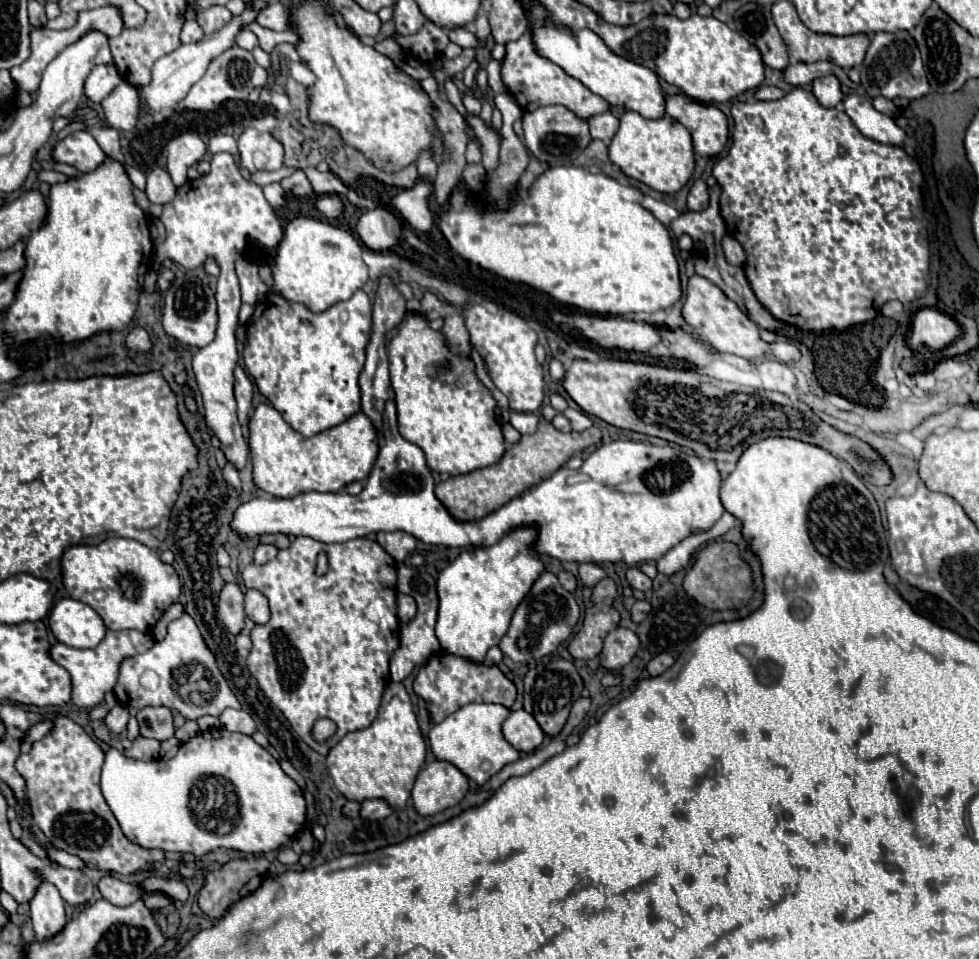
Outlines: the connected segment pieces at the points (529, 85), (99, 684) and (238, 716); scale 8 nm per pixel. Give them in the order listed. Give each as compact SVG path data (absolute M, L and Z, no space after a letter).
M529 30L523 34L523 38L519 38L519 42L507 44L507 54L505 54L503 64L501 64L501 78L503 78L503 84L507 86L509 94L515 98L515 102L527 112L537 110L539 106L559 104L559 106L569 108L577 118L589 120L591 116L609 110L609 104L603 98L595 96L581 82L567 78L563 74L563 70L559 70L559 66L555 66L553 62L547 62L547 58L539 58L535 54Z
M107 630L105 638L101 640L101 644L93 650L77 650L65 644L55 644L51 646L51 658L61 664L69 674L71 674L71 682L73 682L73 704L79 708L95 708L103 702L105 694L109 690L113 690L113 686L117 684L117 674L119 674L119 664L123 658L141 654L143 650L149 650L155 644L153 636L147 632L139 632L139 630Z
M227 708L219 716L219 720L221 720L221 728L225 728L229 732L241 732L241 734L253 734L255 732L255 722L245 710Z

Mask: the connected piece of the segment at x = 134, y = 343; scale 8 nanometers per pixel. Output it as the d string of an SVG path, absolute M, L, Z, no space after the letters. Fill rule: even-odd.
M133 327L131 329L126 342L128 348L141 352L149 352L153 347L148 333L140 327Z

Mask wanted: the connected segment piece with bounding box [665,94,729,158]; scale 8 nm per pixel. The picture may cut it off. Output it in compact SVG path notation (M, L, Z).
M685 94L665 96L665 114L681 122L691 138L697 156L717 156L727 144L727 118L713 104L701 104Z

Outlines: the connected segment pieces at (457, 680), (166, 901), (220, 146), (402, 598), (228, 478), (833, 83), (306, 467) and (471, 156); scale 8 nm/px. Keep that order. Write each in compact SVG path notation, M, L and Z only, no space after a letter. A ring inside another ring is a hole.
M437 652L425 666L419 668L419 674L413 682L413 690L427 700L433 722L441 722L443 718L447 718L447 714L453 714L459 706L471 702L499 702L511 708L517 698L513 682L507 680L497 666L489 668L483 664L473 664L465 658L457 658L445 652Z
M147 892L145 894L145 906L151 908L151 910L153 908L163 908L163 906L169 906L169 904L173 904L173 900L163 892Z
M213 136L211 142L209 142L209 150L213 154L217 152L229 152L237 158L237 142L233 136Z
M397 594L397 618L401 622L401 626L405 626L413 616L415 616L415 600L407 594Z
M227 462L227 464L225 464L225 468L223 468L223 480L225 480L229 486L233 486L235 490L239 490L239 488L241 488L239 472L237 472L237 468L235 468L235 464L233 464L233 462Z
M835 76L817 78L811 86L813 86L813 94L815 94L815 98L819 100L821 106L835 108L841 102L841 98L843 98L841 88L839 88L839 80Z
M269 402L259 404L249 422L249 444L253 448L253 480L255 484L277 496L293 498L303 492L337 492L351 482L365 480L379 452L379 436L371 418L363 412L353 414L345 422L305 438L291 428L279 410Z
M467 122L467 126L468 126L467 134L469 134L469 137L471 138L471 142L469 142L467 146L466 160L468 163L481 163L482 154L480 151L480 145L477 142L473 129L471 128L471 126L469 126L468 122Z

